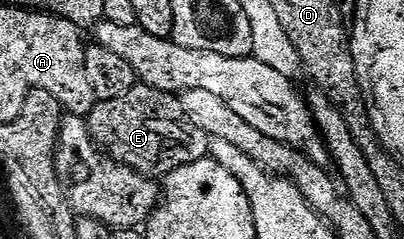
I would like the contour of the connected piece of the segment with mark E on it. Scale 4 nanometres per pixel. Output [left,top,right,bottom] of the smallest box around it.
[86,82,209,178]

